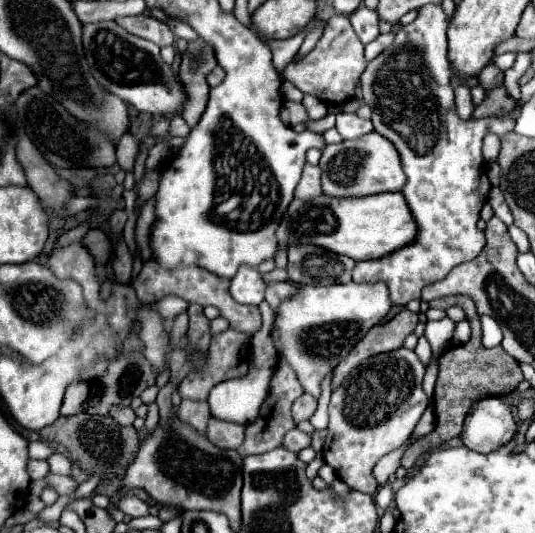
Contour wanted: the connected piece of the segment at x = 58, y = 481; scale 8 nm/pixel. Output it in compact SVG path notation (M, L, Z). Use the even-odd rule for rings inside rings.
M52 472L46 476L46 482L48 482L48 488L54 488L60 496L74 496L78 488L78 484L70 476L58 476Z

